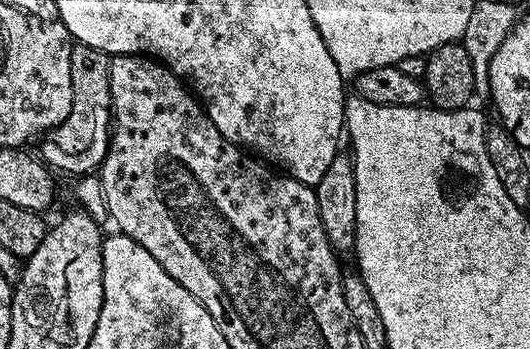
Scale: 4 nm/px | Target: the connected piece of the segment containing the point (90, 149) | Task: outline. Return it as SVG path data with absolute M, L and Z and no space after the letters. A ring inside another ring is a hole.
M75 42L72 46L72 109L68 117L41 136L40 158L55 172L67 171L73 177L90 177L101 168L110 151L110 61L100 49Z

